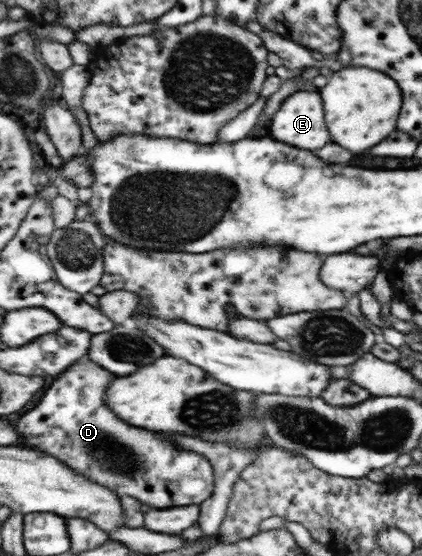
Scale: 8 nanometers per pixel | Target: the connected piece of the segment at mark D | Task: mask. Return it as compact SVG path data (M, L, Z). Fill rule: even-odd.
M76 364L66 374L58 376L54 380L46 397L30 414L26 414L18 422L18 430L30 438L30 448L54 454L56 458L62 458L64 462L70 462L76 470L82 470L84 474L94 482L102 482L104 486L110 486L112 490L118 490L118 494L134 496L134 498L150 504L154 508L174 508L174 506L188 506L188 504L200 504L204 502L212 490L214 490L214 472L210 462L194 452L178 450L172 442L166 442L168 438L160 432L142 430L138 426L132 426L116 416L116 412L106 406L106 390L118 376L110 370L102 368L100 364Z

